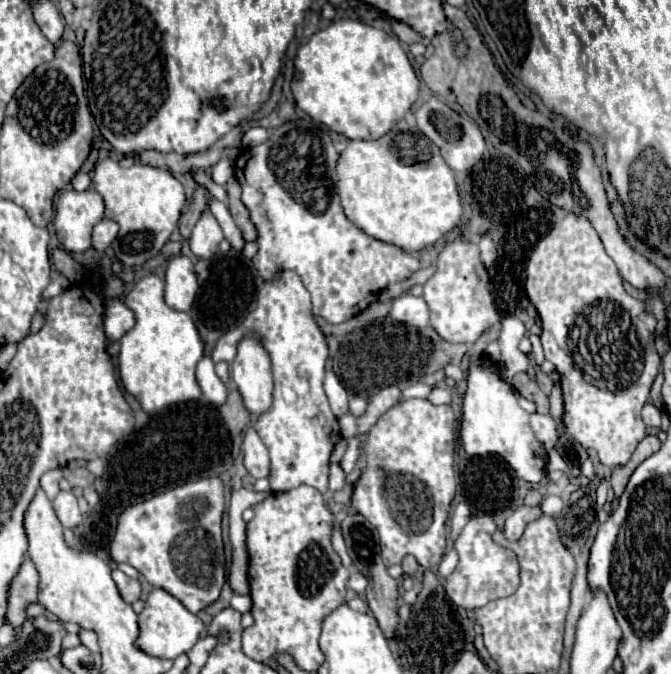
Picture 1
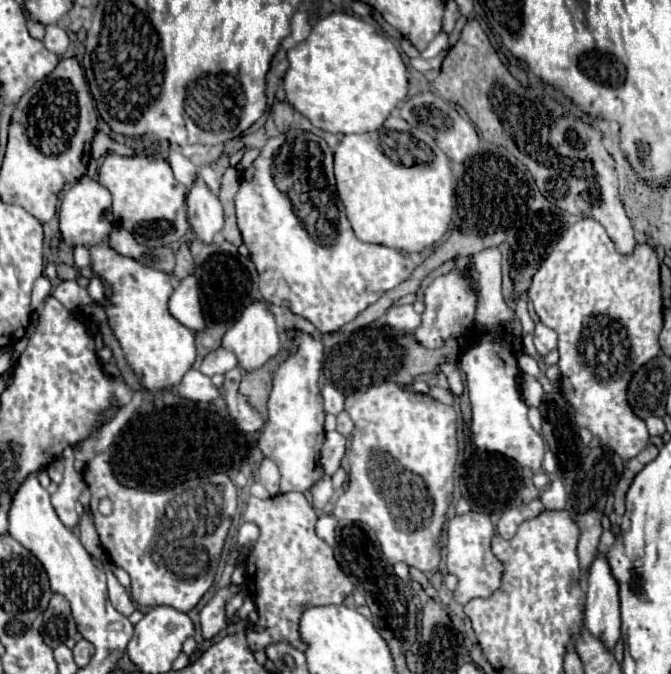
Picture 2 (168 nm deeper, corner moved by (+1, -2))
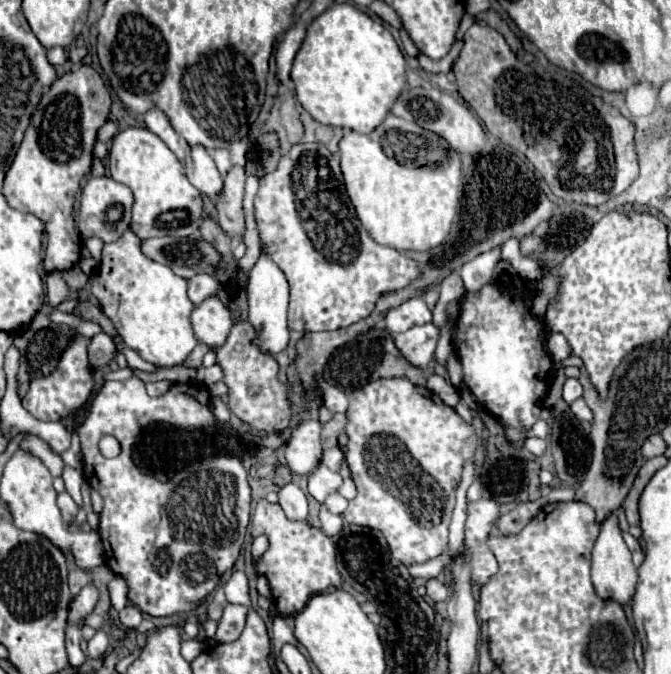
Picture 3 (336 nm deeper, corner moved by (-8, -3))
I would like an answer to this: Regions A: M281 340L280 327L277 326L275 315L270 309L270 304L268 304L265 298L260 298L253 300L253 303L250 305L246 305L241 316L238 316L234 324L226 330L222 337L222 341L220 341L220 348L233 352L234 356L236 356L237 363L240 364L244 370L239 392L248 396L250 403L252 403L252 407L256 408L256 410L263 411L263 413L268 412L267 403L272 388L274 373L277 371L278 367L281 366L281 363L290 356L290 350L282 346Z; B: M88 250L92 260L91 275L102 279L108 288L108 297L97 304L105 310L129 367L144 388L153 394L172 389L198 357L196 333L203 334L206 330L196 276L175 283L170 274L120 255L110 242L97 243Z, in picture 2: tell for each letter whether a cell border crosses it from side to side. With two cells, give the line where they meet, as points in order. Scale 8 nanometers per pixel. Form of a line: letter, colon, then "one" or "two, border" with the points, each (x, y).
A: two, border (282, 346), (261, 366), (244, 372)
B: two, border (175, 283), (167, 302), (168, 311), (195, 334)

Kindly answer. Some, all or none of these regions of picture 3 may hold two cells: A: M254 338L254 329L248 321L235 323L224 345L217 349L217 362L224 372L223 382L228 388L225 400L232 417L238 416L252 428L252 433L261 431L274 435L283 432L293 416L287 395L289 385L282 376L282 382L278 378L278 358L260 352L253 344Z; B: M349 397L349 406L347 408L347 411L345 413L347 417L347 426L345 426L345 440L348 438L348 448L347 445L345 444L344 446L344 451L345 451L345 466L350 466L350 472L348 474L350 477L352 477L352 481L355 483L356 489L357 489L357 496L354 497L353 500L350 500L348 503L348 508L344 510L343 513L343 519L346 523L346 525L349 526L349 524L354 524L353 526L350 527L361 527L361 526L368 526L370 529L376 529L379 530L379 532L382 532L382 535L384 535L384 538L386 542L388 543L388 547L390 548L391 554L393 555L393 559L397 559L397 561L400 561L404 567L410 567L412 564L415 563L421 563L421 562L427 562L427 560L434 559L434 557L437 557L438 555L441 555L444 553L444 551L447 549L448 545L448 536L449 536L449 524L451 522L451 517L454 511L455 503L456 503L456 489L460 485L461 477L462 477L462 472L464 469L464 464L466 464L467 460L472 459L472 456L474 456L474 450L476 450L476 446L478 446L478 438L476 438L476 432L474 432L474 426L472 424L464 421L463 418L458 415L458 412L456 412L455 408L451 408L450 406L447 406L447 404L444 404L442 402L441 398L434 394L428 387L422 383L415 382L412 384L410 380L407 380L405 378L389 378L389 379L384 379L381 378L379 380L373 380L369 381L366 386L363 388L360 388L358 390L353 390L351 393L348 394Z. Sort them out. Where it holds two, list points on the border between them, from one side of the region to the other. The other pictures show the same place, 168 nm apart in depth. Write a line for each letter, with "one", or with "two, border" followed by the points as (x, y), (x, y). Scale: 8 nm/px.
A: one
B: one

